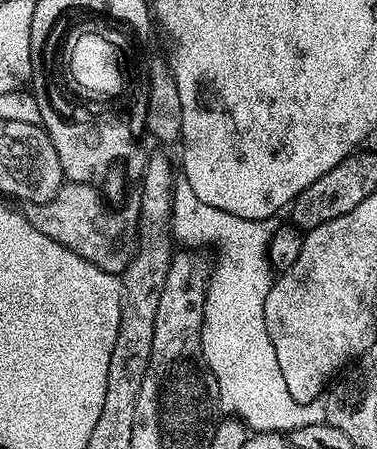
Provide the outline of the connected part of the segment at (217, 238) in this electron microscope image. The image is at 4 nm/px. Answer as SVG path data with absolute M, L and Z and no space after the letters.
M178 176L174 179L174 195L170 209L170 228L175 239L189 249L217 250L211 269L210 286L206 290L206 307L201 326L202 361L212 375L216 387L216 402L221 413L226 416L241 418L247 427L254 432L289 432L296 428L304 428L304 424L320 424L326 421L326 407L321 401L300 404L292 400L292 392L288 392L288 384L284 384L284 376L280 372L280 364L276 360L276 348L272 348L272 340L268 336L268 328L264 320L264 300L268 300L268 292L272 285L272 267L268 260L268 244L274 235L275 223L267 220L244 220L232 216L228 212L220 212L192 192L192 184Z

